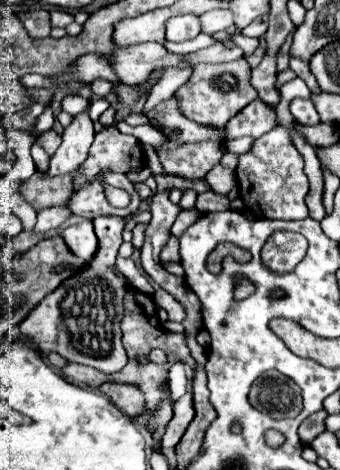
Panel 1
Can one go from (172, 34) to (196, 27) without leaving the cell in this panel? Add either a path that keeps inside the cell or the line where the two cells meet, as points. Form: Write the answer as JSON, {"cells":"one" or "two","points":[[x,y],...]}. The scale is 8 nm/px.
{"cells":"one","points":[[181,23]]}

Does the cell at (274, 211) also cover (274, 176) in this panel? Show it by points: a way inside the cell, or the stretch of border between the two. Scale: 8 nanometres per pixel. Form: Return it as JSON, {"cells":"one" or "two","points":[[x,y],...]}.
{"cells":"one","points":[[273,194]]}

